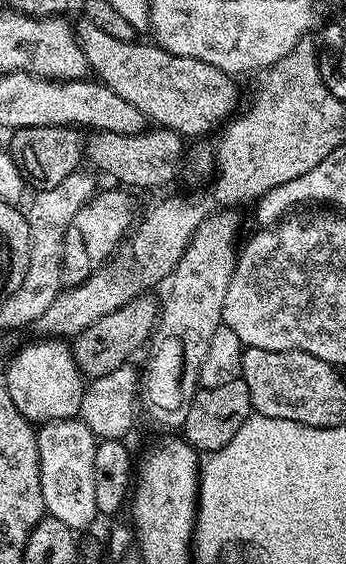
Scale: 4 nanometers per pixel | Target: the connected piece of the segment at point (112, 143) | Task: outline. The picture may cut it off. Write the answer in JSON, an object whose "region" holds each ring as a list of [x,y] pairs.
{"region":[[[158,126],[131,134],[92,131],[85,140],[85,160],[88,165],[92,164],[92,169],[100,168],[105,175],[115,179],[112,181],[128,189],[159,188],[169,183],[178,172],[180,175],[185,164],[183,144],[184,137],[178,132]]]}

